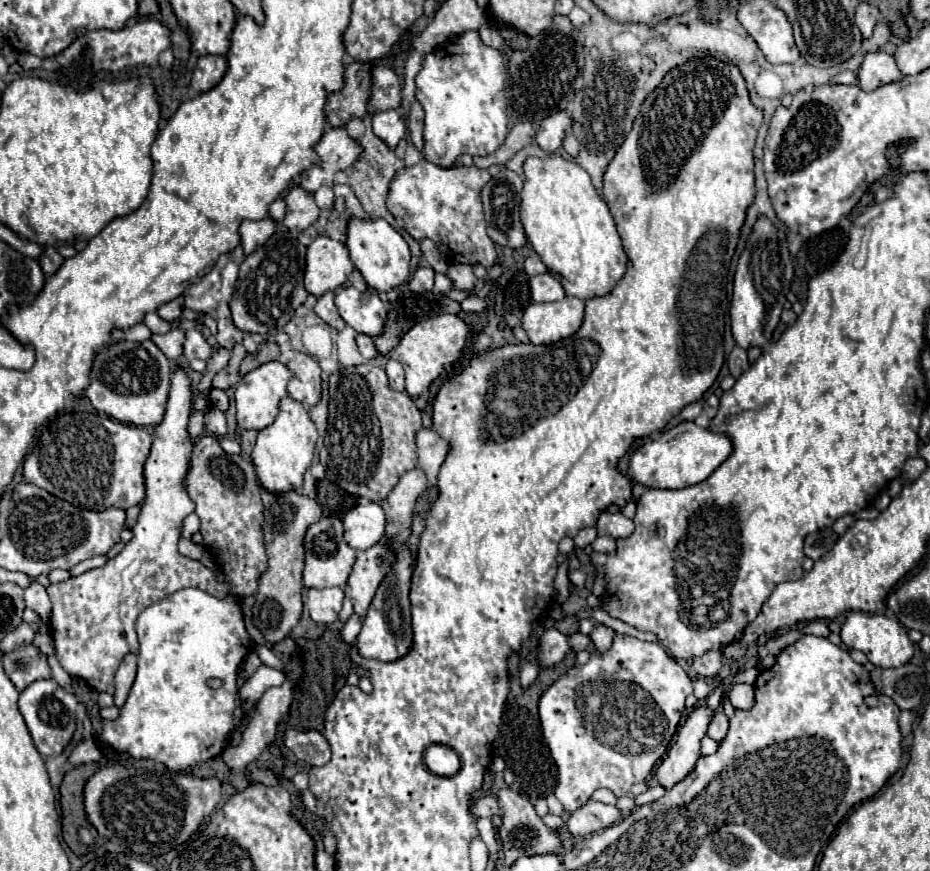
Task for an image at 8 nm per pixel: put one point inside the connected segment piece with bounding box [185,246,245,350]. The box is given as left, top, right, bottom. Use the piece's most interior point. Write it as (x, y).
(211, 295)

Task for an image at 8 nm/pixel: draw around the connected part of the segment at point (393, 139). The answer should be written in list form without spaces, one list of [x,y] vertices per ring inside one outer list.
[[[399,110],[377,112],[373,114],[373,132],[379,136],[391,150],[397,148],[401,140],[407,138],[407,124]]]

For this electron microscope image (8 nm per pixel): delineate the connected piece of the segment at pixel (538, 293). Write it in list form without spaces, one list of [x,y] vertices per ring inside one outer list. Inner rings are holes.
[[[545,272],[545,274],[531,277],[529,287],[532,301],[537,304],[557,302],[557,300],[563,300],[565,298],[563,286],[559,284],[559,280],[551,272]]]

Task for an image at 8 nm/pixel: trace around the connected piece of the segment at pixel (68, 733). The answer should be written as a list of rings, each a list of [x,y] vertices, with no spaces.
[[[53,678],[37,680],[19,694],[19,712],[23,714],[35,748],[43,758],[57,756],[67,748],[75,732],[75,710],[77,710],[75,694],[61,688]]]

